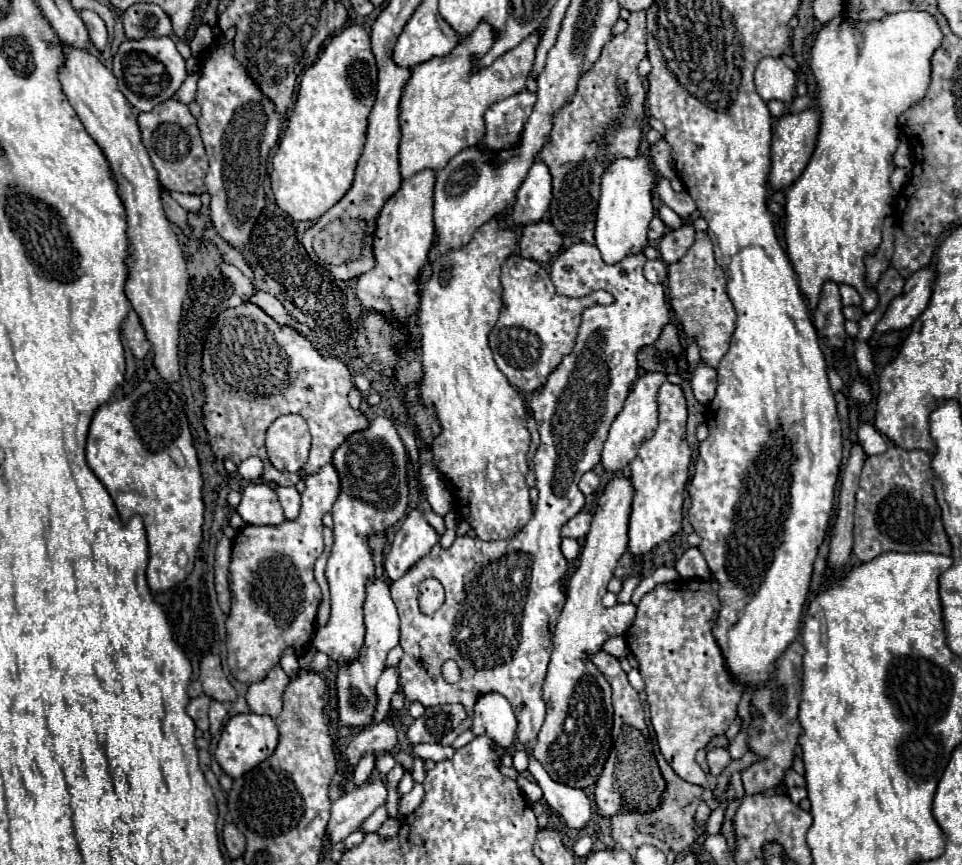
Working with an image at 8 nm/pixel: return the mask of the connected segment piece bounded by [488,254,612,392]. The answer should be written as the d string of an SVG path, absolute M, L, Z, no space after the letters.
M518 254L502 266L502 308L488 340L498 370L522 392L536 392L546 384L548 374L572 350L580 326L580 314L592 304L610 304L612 296L604 290L584 298L568 298L556 292L546 268Z

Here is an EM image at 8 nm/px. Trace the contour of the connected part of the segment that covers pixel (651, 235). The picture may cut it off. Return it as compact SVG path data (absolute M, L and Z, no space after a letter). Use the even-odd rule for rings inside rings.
M654 216L652 222L650 222L650 228L648 228L648 240L650 240L650 242L660 240L660 238L664 236L664 230L666 230L664 222L662 222L658 216Z

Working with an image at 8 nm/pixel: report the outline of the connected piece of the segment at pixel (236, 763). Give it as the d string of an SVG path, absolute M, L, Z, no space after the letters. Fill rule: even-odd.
M254 712L236 714L230 718L230 722L222 732L222 738L216 748L216 760L230 778L240 778L252 768L256 768L260 762L264 762L274 752L276 744L278 744L278 728L270 716L260 716Z

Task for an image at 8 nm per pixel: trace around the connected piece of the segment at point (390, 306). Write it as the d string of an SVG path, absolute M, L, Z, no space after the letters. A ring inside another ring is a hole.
M422 170L410 180L404 180L396 196L392 196L378 220L378 230L374 234L374 256L376 266L358 278L356 296L364 310L380 310L382 314L406 324L410 334L420 334L416 322L418 310L418 272L426 262L428 248L434 240L434 222L432 222L432 192L434 192L434 170Z

